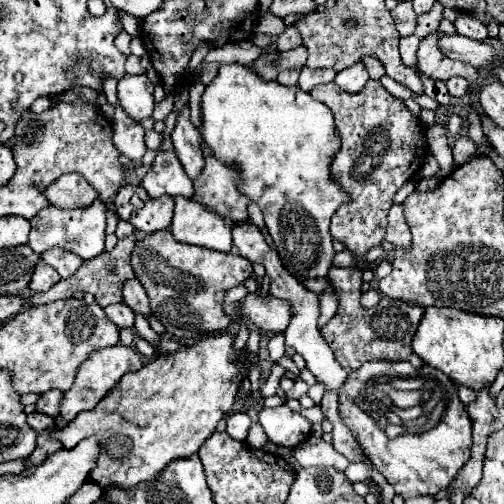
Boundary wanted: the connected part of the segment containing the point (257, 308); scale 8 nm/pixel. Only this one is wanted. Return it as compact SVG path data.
M248 294L242 300L240 314L264 332L284 332L290 322L290 304L274 296Z

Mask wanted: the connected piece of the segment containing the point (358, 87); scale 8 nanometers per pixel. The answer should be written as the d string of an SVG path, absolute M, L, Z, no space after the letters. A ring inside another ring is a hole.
M356 62L354 66L350 66L348 70L342 70L336 74L334 82L344 90L344 92L350 92L350 94L356 94L356 92L362 92L364 84L370 80L366 68L362 62Z

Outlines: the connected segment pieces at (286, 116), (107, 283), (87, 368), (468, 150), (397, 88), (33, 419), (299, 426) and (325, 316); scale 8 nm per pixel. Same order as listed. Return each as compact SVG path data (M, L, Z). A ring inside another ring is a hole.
M222 64L218 68L216 78L206 86L200 98L200 112L200 134L204 142L222 162L238 162L242 166L244 182L240 184L240 192L260 206L266 228L288 272L298 280L326 276L334 256L330 218L340 204L350 200L348 194L330 182L330 162L340 148L332 112L300 86L282 86L276 84L276 80L264 80L242 64Z
M134 234L128 236L128 238L124 238L124 240L118 240L118 244L114 246L114 250L102 252L100 256L84 262L72 278L60 280L60 282L54 284L48 292L32 292L32 294L26 298L24 308L48 304L48 302L54 302L54 300L68 300L68 298L72 298L74 292L90 292L90 294L94 294L96 302L98 302L102 308L108 306L108 304L114 304L114 302L122 302L122 282L128 280L128 278L134 278L134 272L132 272L132 266L130 266L130 254L132 254L134 242L136 242L136 236L134 236Z
M110 346L110 348L102 348L98 352L92 352L88 360L82 362L82 366L78 368L78 374L76 374L76 380L74 380L74 386L64 392L64 400L62 400L62 406L60 406L60 416L62 420L70 422L76 418L78 412L82 410L92 410L116 384L118 380L126 374L126 372L132 372L132 370L140 370L142 368L142 358L140 354L130 348L130 346Z
M458 138L458 142L454 144L452 154L454 154L456 166L462 166L462 164L466 164L472 156L476 156L476 146L472 144L470 138Z
M386 74L380 78L380 82L382 82L382 86L384 86L392 96L396 96L396 98L400 98L400 100L406 100L406 98L412 98L412 96L414 96L410 90L406 90L402 84L396 84L396 82L394 82L390 76L386 76Z
M32 412L32 414L28 414L28 424L30 424L36 432L42 432L42 430L46 430L46 428L52 428L56 422L54 422L54 418L44 416L42 412Z
M286 404L278 408L262 408L258 422L268 434L270 442L284 448L296 448L312 432L312 424Z
M326 288L322 292L322 314L320 314L320 320L318 320L318 328L322 328L334 314L334 310L338 308L338 302L336 302L336 296L332 296L332 288Z

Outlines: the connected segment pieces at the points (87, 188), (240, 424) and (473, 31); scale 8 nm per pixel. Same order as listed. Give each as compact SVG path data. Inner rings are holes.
M62 174L52 186L44 188L44 196L50 204L60 208L76 208L76 204L86 206L98 198L96 190L80 174Z
M230 414L228 416L228 428L226 432L234 438L234 440L240 440L240 442L246 442L248 438L248 432L250 432L250 426L252 426L252 420L248 414Z
M460 14L460 18L454 22L458 34L474 38L474 40L486 40L488 38L488 28L476 18L476 16L464 16Z

